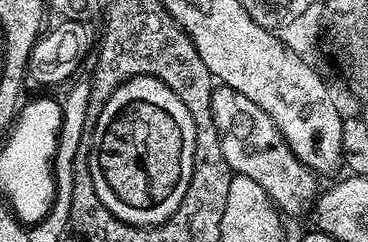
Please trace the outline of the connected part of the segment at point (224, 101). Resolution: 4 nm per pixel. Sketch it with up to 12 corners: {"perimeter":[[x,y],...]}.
{"perimeter":[[214,88],[223,157],[255,179],[286,218],[319,193],[271,115]]}

